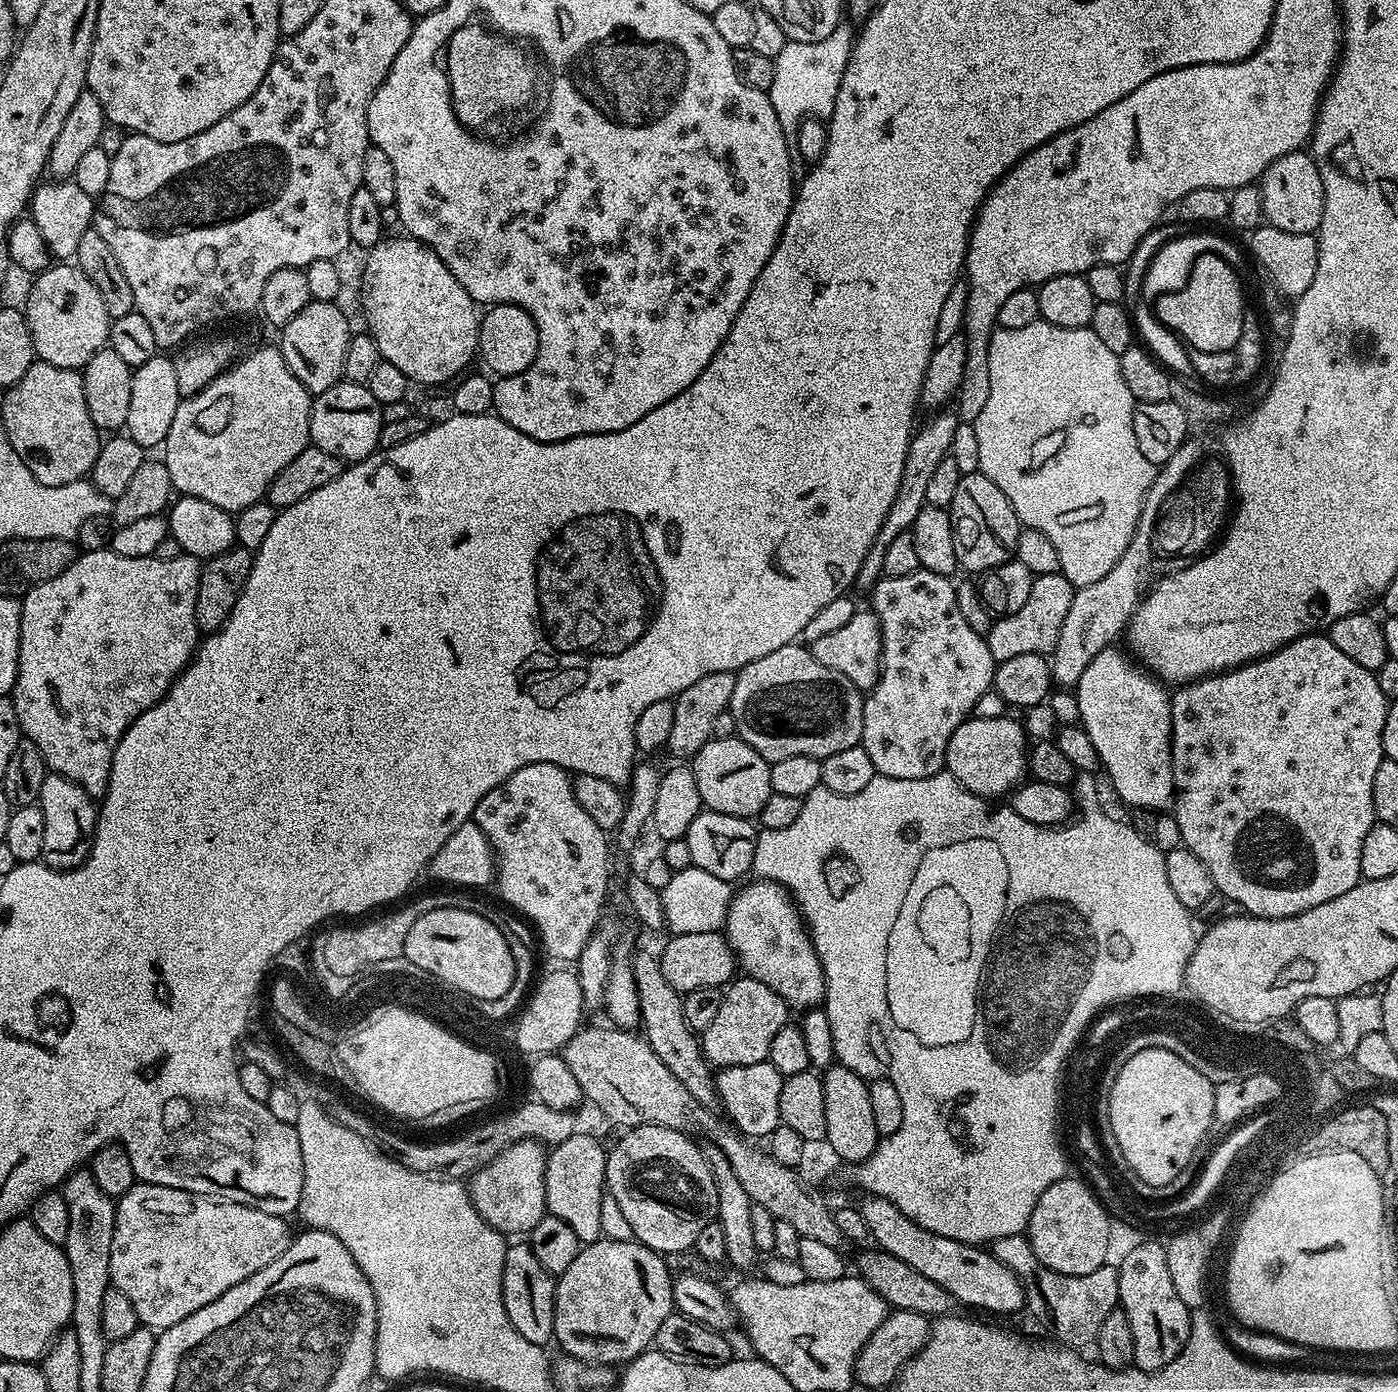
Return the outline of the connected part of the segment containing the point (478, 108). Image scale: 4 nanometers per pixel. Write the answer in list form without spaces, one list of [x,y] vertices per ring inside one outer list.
[[[483,23],[459,28],[442,52],[442,67],[448,78],[452,109],[469,130],[481,130],[495,116],[516,112],[536,96],[536,64],[509,38]]]

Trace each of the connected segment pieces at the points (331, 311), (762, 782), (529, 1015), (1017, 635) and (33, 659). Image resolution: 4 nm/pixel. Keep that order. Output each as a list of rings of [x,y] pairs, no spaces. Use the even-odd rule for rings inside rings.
[[[309,300],[305,308],[298,310],[298,314],[294,314],[294,318],[279,329],[278,336],[278,347],[286,366],[309,394],[325,392],[330,390],[330,386],[341,383],[346,346],[353,334],[335,302]]]
[[[737,735],[705,742],[702,750],[691,757],[690,767],[694,782],[698,782],[701,805],[709,812],[756,818],[762,806],[766,806],[766,798],[770,798],[773,792],[769,761],[764,760],[758,750],[751,748]]]
[[[545,971],[542,976],[541,980],[539,977],[535,981],[526,1003],[515,1017],[516,1044],[528,1058],[559,1053],[574,1038],[576,1032],[580,1031],[582,1028],[580,1019],[586,1016],[582,988],[579,986],[579,978],[575,971]]]
[[[1060,571],[1035,577],[1030,586],[1030,598],[1026,598],[1025,604],[1014,610],[1014,614],[993,619],[992,629],[986,633],[992,657],[1001,662],[1022,654],[1051,654],[1055,650],[1062,622],[1069,613],[1075,593],[1072,583]]]
[[[107,547],[104,548],[98,549],[97,552],[81,551],[75,562],[66,570],[62,570],[62,574],[58,574],[58,578],[50,578],[50,582],[42,582],[24,593],[20,600],[18,674],[10,693],[23,739],[34,742],[34,746],[38,746],[45,765],[55,775],[70,778],[70,782],[82,786],[93,798],[103,797],[105,790],[108,789],[112,755],[122,734],[142,713],[153,708],[166,695],[173,680],[187,668],[200,640],[200,631],[196,622],[196,587],[200,581],[202,564],[197,557],[181,554],[178,558],[163,560],[153,554],[142,558],[126,558]]]

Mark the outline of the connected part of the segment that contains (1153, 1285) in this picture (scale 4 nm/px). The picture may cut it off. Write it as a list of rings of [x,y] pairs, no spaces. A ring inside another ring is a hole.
[[[1144,1238],[1118,1261],[1118,1294],[1119,1307],[1130,1318],[1130,1330],[1134,1334],[1135,1367],[1142,1372],[1161,1372],[1168,1364],[1176,1363],[1191,1337],[1193,1313],[1178,1298],[1178,1290],[1174,1290],[1161,1241]]]

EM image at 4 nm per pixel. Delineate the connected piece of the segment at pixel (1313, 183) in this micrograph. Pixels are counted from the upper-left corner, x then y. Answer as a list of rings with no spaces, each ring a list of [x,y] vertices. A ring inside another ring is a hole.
[[[1307,151],[1291,152],[1278,158],[1264,171],[1258,187],[1262,194],[1264,219],[1271,227],[1290,234],[1319,233],[1324,213],[1324,187],[1316,161]]]

